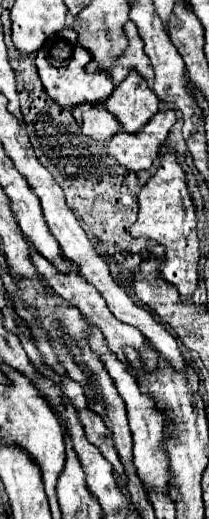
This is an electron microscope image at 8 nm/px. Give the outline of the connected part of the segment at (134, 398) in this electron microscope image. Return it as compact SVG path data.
M89 323L89 333L87 335L89 335L91 347L95 347L99 351L107 373L115 381L115 387L117 387L119 395L123 397L123 401L127 405L129 427L131 427L131 435L133 435L133 463L139 471L139 477L143 479L143 485L145 487L169 487L171 477L169 477L169 469L167 469L167 457L165 457L165 451L161 451L163 419L159 417L159 413L155 413L153 399L147 393L139 391L139 385L135 383L133 375L127 371L127 367L123 367L123 363L119 363L119 359L115 359L115 355L107 355L107 345L103 343L103 335L95 325Z

